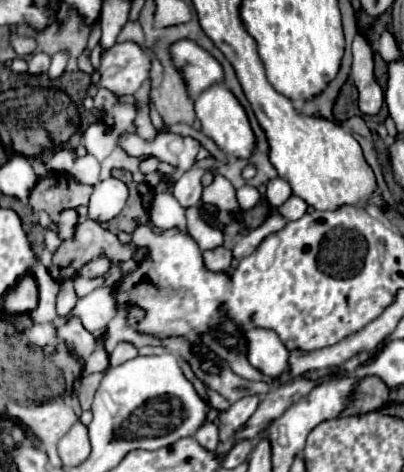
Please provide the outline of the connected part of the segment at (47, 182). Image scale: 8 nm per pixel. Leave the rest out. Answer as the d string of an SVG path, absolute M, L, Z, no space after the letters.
M48 174L36 182L28 202L36 212L46 212L52 220L56 220L62 208L88 206L92 190L92 186L78 184L70 176Z

